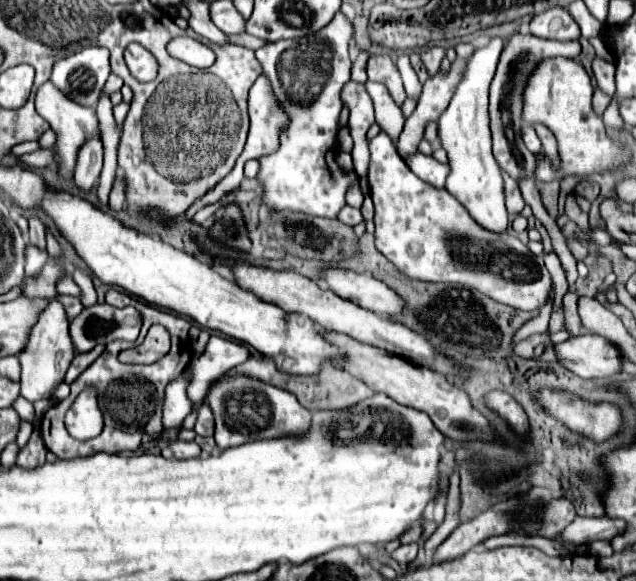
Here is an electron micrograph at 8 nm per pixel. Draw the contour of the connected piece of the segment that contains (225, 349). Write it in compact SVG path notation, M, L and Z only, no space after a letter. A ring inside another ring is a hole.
M211 336L207 350L201 358L193 360L191 372L193 380L187 388L187 396L191 402L203 402L209 382L221 378L227 370L239 366L251 356L249 348L245 344L221 338L221 336Z

